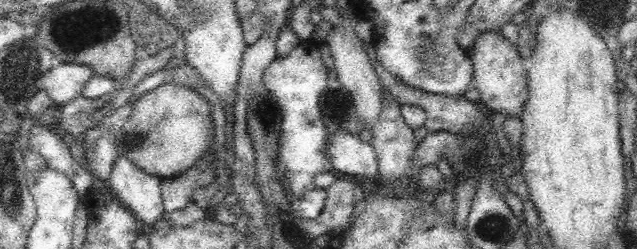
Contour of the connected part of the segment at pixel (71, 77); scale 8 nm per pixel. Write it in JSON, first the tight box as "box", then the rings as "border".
{"box":[41,64,94,105],"border":[[[60,64],[41,76],[41,86],[53,102],[66,105],[70,100],[81,96],[92,75],[94,71],[88,66]]]}

